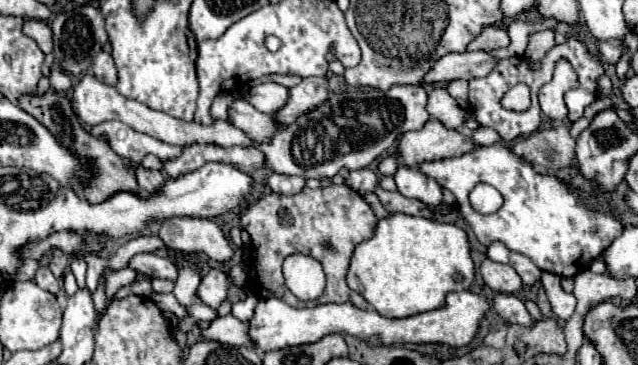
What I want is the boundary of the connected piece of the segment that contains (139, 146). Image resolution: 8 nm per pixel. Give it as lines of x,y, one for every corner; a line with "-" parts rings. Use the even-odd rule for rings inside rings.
101,122
93,126
93,136
108,137
108,144
123,158
131,158
133,162
141,162
145,154
155,154
159,160
169,160
177,156
177,152
169,154
169,144
159,142
147,134
133,132
133,128
125,128
123,122

